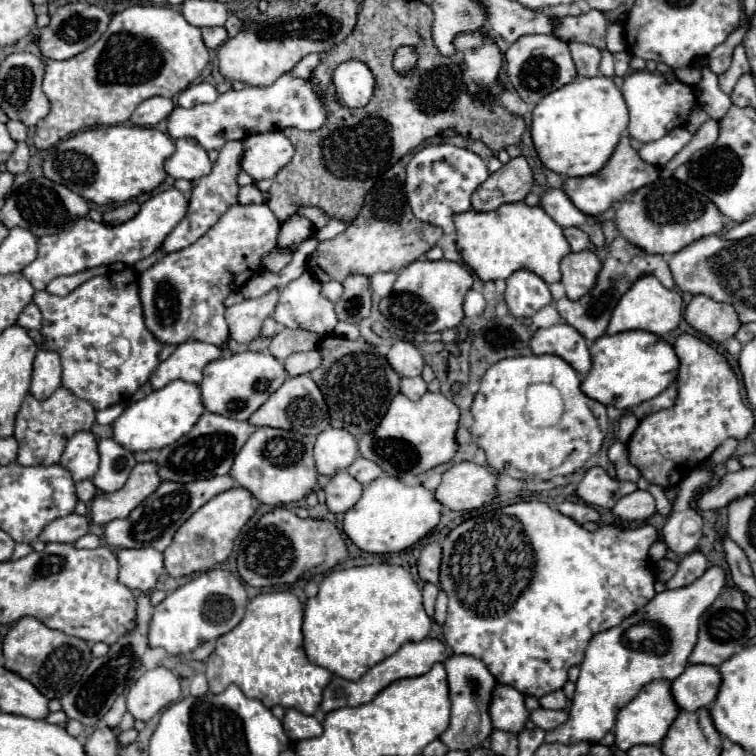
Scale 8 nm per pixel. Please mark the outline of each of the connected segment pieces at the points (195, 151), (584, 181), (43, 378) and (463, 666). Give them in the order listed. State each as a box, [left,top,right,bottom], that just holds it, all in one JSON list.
[[166,140,212,180],[564,134,658,216],[30,348,62,400],[440,656,496,750]]

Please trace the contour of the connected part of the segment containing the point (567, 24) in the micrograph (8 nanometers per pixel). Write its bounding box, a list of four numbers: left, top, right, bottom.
[554,10,608,52]

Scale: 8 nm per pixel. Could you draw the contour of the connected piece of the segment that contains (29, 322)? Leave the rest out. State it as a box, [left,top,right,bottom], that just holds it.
[18,304,42,330]

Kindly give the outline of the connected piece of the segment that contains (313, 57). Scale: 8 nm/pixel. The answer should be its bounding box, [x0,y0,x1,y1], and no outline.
[290,54,320,80]

